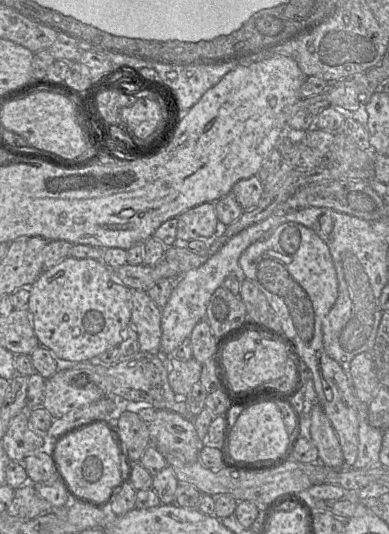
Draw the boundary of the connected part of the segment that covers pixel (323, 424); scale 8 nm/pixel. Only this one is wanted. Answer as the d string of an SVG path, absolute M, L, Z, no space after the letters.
M317 403L309 418L308 437L318 450L319 462L330 468L344 467L344 457L337 434Z

